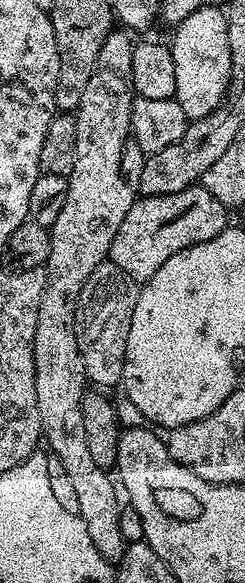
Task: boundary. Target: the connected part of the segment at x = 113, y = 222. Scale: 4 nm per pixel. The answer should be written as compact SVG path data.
M120 27L113 28L108 34L108 38L102 43L102 51L98 51L98 63L94 67L94 75L90 75L90 80L86 82L86 91L82 91L82 103L78 103L78 107L74 110L77 123L77 153L74 155L74 169L67 177L66 201L58 214L58 219L54 220L50 228L52 235L50 255L46 266L44 290L38 303L38 327L34 327L34 371L36 372L40 432L46 445L48 441L49 447L52 448L49 449L51 456L57 457L62 462L62 467L66 467L66 475L70 475L78 498L80 518L86 523L86 531L94 547L98 547L98 555L102 555L102 559L113 563L120 562L126 548L119 522L122 497L118 492L117 482L113 478L113 482L108 478L109 470L98 467L98 463L94 463L86 443L86 431L82 424L82 399L86 392L86 378L82 367L82 355L78 351L78 339L74 335L74 315L78 295L86 279L94 275L94 267L109 260L108 252L114 243L114 235L118 235L118 227L122 227L122 219L126 219L126 211L130 211L140 191L142 167L146 155L138 147L130 123L134 96L130 59L134 41L127 35L129 36Z

